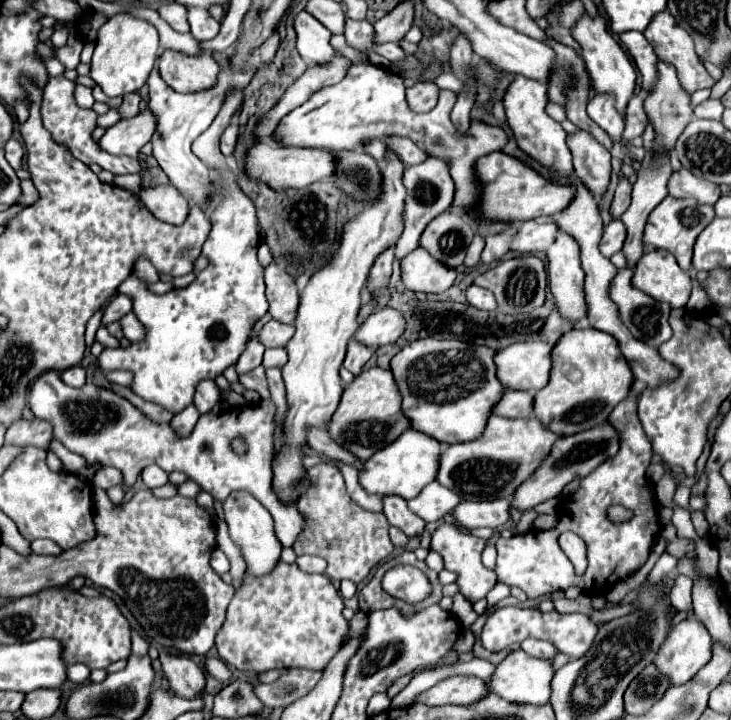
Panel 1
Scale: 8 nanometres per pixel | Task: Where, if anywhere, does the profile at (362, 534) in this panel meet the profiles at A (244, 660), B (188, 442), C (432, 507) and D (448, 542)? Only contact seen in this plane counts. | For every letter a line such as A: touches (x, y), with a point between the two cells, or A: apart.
A: touches (329, 577)
B: touches (302, 525)
C: apart
D: apart

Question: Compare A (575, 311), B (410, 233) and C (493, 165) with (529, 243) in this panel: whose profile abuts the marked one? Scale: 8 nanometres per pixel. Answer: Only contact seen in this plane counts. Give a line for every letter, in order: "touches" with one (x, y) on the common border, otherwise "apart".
A: touches (553, 240)
B: apart
C: touches (527, 219)

